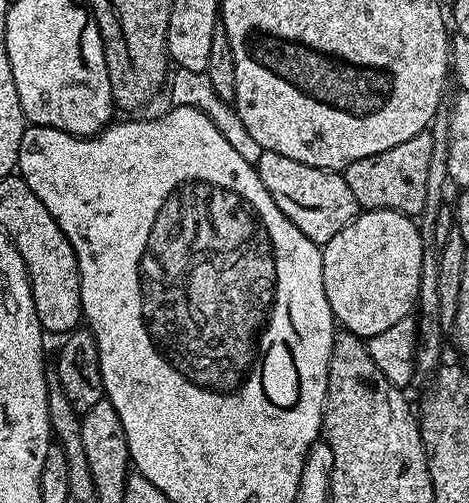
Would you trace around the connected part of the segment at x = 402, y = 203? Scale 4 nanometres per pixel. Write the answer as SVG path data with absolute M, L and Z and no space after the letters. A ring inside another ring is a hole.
M426 130L415 134L415 138L407 138L407 142L399 142L399 146L391 146L391 150L383 150L383 154L351 162L344 168L343 175L362 209L389 208L393 212L402 212L404 216L417 218L426 201L431 156L432 134Z

